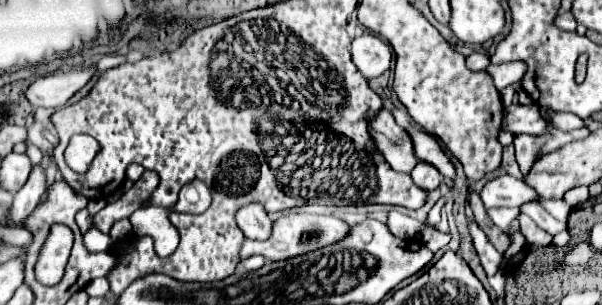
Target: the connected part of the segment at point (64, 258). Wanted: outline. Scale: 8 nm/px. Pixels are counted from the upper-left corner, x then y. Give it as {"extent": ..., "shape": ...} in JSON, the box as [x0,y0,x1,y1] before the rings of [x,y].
{"extent":[36,224,74,286],"shape":[[[54,224],[50,228],[50,234],[40,250],[38,262],[36,262],[36,278],[44,286],[56,286],[65,272],[74,234],[66,224]]]}

